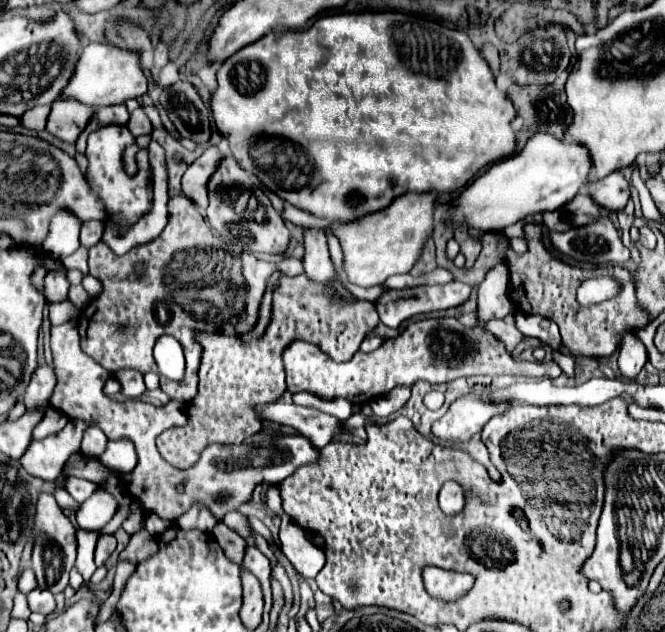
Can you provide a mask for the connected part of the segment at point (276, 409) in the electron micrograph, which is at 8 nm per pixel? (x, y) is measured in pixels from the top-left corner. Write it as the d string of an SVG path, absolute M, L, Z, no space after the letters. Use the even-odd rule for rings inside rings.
M275 401L267 405L259 405L255 411L257 415L261 415L264 427L269 427L268 421L293 427L301 431L317 451L321 451L335 435L343 431L339 419L329 417L317 409L309 409L293 403L287 405L283 401Z

